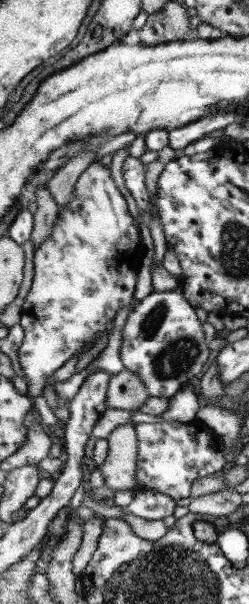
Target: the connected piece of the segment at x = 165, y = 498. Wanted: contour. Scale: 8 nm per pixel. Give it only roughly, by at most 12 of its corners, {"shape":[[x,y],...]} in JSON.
{"shape":[[154,489],[137,491],[130,512],[165,520],[178,510],[177,500]]}

